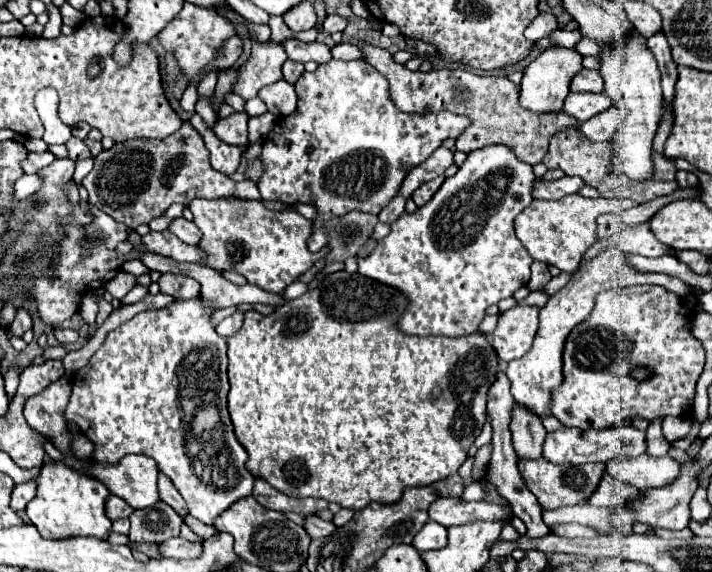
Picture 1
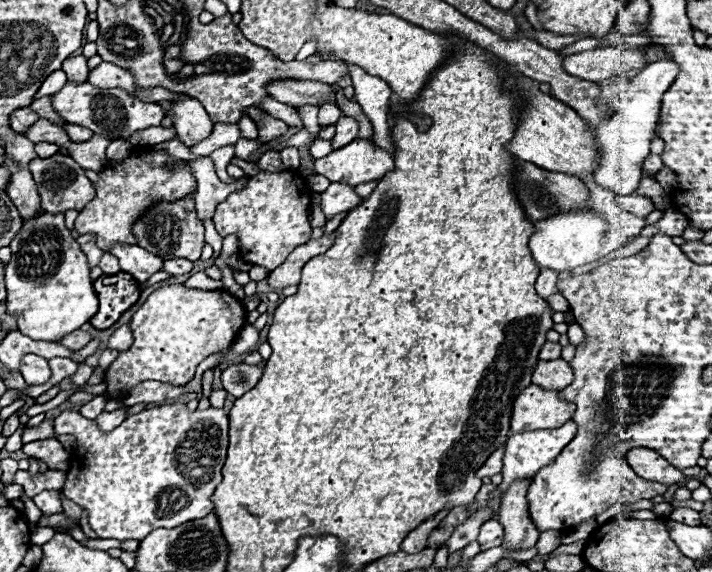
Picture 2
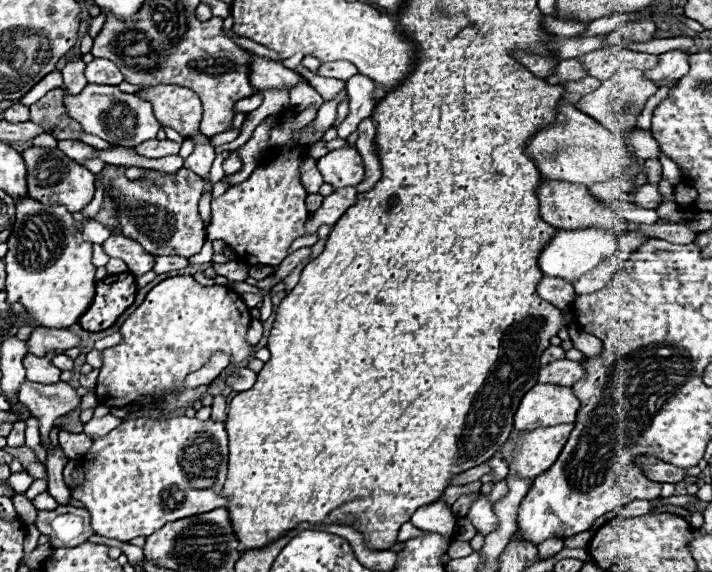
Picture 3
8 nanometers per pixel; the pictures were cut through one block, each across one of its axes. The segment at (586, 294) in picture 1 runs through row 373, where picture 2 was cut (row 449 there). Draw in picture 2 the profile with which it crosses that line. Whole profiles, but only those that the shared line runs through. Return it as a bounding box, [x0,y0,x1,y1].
[498,420,576,502]

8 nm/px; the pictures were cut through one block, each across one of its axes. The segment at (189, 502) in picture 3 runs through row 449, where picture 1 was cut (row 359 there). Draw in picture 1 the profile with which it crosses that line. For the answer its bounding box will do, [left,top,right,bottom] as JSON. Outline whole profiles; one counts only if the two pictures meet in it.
[66,300,254,524]

